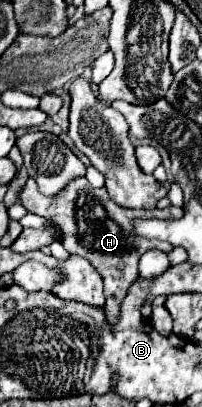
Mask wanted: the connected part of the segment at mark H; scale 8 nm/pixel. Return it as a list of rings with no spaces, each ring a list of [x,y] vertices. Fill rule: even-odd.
[[[84,176],[70,180],[58,194],[44,196],[38,190],[38,184],[28,178],[22,190],[22,204],[28,212],[36,212],[42,216],[50,216],[62,230],[62,246],[70,254],[78,254],[86,258],[104,280],[104,296],[106,296],[106,314],[110,322],[114,322],[114,314],[118,314],[120,302],[126,296],[130,282],[138,278],[138,260],[150,248],[160,248],[170,252],[172,246],[168,242],[140,242],[130,234],[130,218],[180,218],[182,208],[168,206],[164,210],[134,210],[116,206],[106,188],[92,188]]]

